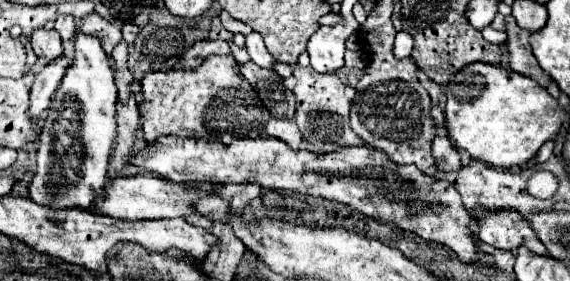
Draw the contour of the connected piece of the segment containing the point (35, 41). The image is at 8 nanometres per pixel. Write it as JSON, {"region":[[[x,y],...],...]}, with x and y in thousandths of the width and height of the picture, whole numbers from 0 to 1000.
{"region":[[[67,103],[67,110],[60,110],[53,125],[53,153],[60,167],[60,189],[70,210],[91,217],[91,210],[98,210],[98,203],[109,196],[109,146],[105,146],[105,125],[98,110]]]}

